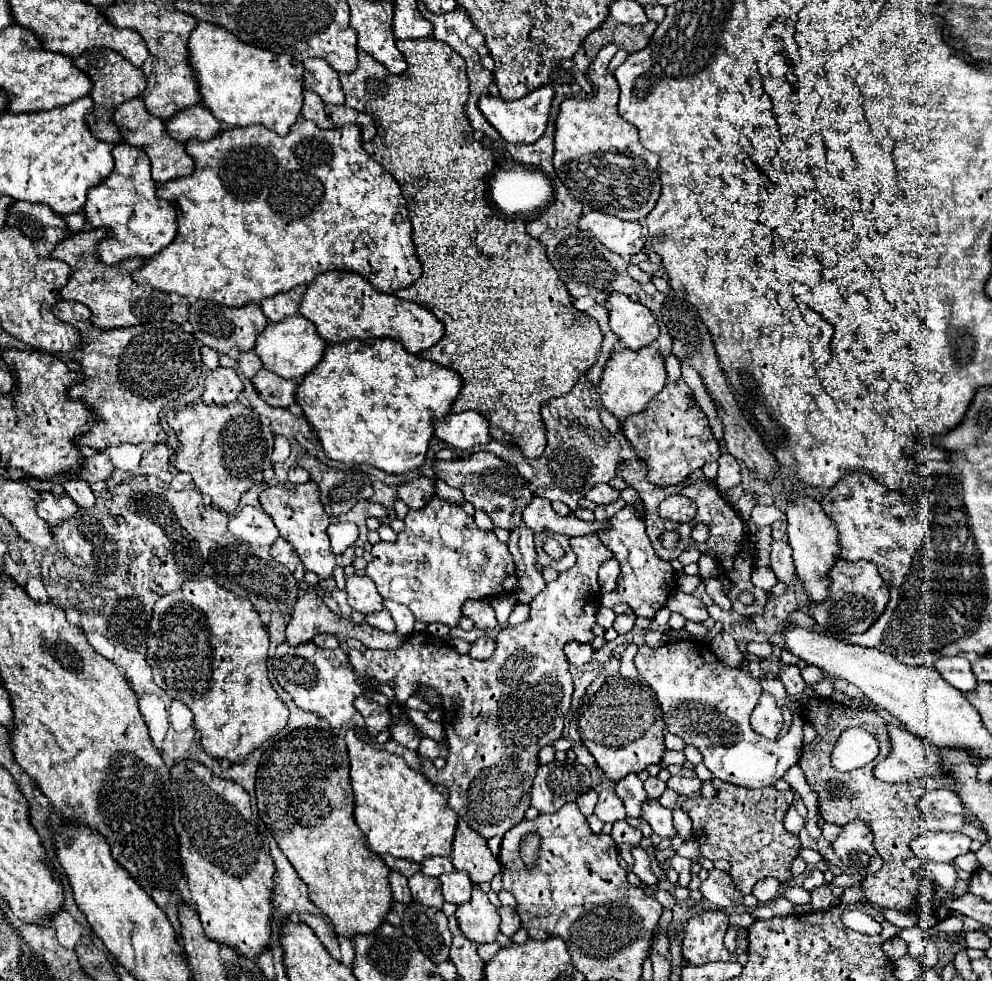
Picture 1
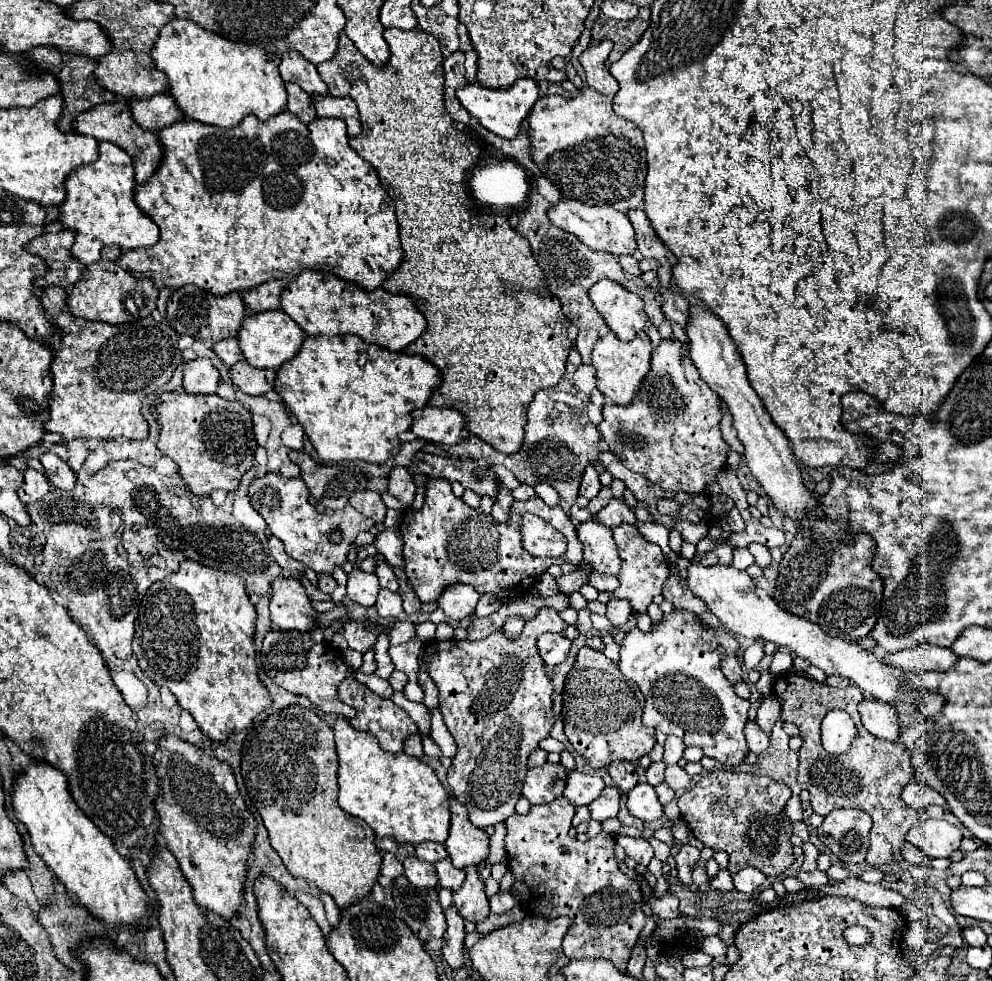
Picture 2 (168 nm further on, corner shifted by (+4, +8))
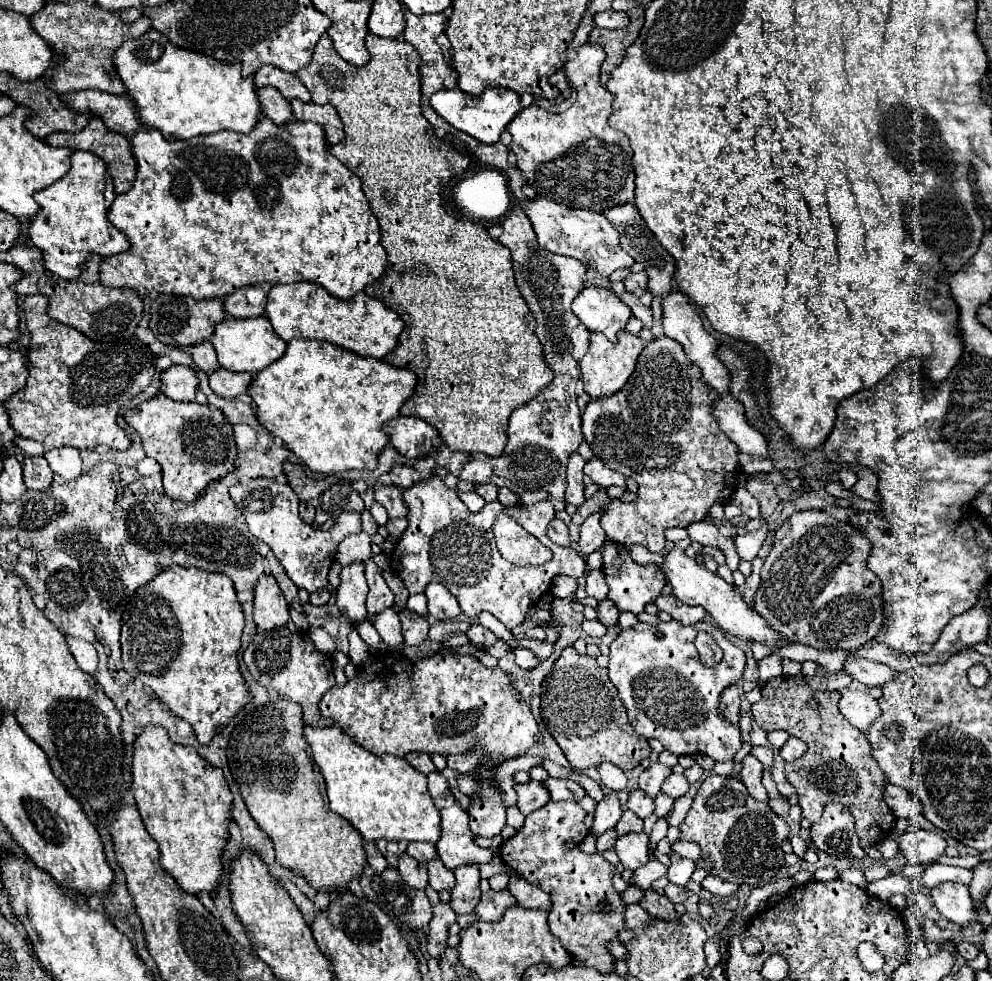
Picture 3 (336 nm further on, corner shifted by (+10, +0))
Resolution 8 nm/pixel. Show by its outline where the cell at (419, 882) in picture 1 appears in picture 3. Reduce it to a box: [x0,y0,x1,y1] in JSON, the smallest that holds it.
[398,854,428,890]

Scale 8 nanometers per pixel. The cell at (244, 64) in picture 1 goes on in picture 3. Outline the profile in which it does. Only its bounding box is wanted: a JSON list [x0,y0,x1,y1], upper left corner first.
[114,30,262,140]

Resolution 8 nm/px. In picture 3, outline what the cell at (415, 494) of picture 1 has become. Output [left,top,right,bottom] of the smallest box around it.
[374,484,408,518]

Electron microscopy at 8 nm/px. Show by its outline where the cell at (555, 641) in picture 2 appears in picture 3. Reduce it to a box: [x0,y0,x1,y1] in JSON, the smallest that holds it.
[514,648,542,668]

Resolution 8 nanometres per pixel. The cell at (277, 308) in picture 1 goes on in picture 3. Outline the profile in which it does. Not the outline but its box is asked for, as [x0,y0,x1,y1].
[224,284,270,318]

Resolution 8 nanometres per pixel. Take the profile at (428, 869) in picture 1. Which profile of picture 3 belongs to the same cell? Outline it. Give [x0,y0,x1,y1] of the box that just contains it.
[406,842,438,864]

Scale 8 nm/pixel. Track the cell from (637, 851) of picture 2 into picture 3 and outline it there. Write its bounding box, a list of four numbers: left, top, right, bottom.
[614,832,650,870]

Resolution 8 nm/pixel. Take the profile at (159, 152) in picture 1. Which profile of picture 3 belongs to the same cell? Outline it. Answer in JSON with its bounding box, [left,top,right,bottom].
[46,116,138,194]

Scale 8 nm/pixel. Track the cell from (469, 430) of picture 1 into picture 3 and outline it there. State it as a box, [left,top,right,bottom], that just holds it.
[384,416,440,458]

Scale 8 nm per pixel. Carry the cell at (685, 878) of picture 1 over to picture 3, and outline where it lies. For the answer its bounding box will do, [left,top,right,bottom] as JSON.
[666,852,696,888]

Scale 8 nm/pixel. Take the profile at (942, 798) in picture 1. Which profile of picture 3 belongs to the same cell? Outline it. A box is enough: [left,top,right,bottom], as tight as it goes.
[884,784,922,818]

